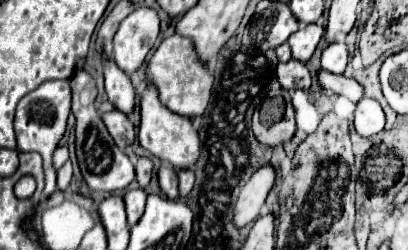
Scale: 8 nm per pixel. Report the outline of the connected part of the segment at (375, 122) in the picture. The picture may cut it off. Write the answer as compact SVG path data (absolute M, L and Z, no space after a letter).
M362 98L354 114L354 126L360 136L374 136L384 130L386 116L382 106L372 98Z

